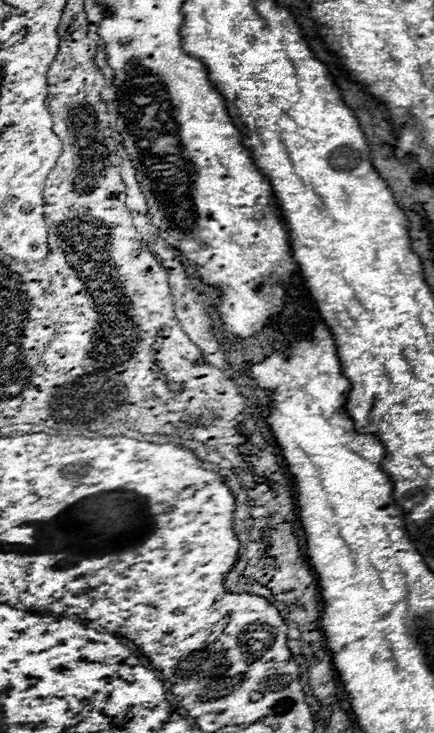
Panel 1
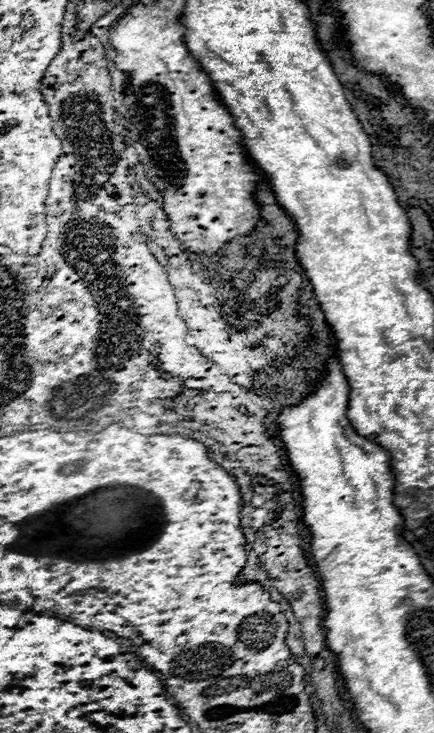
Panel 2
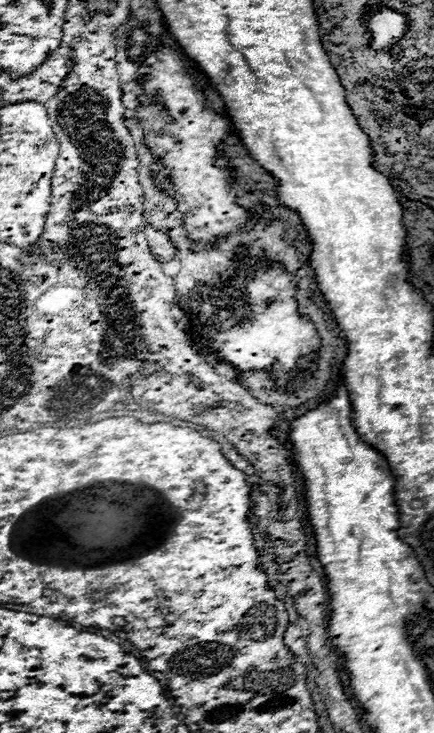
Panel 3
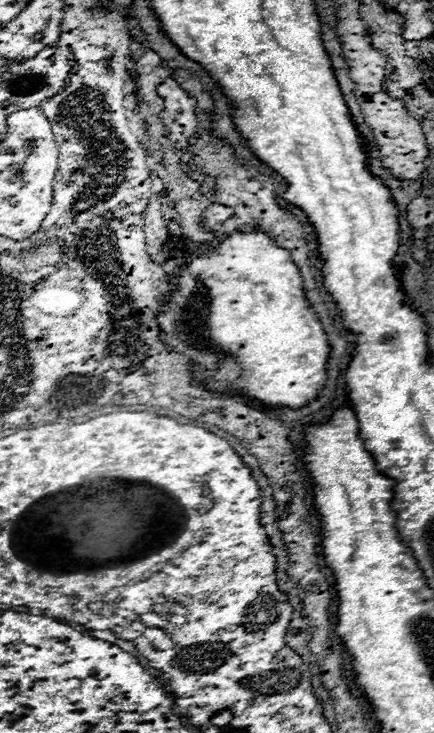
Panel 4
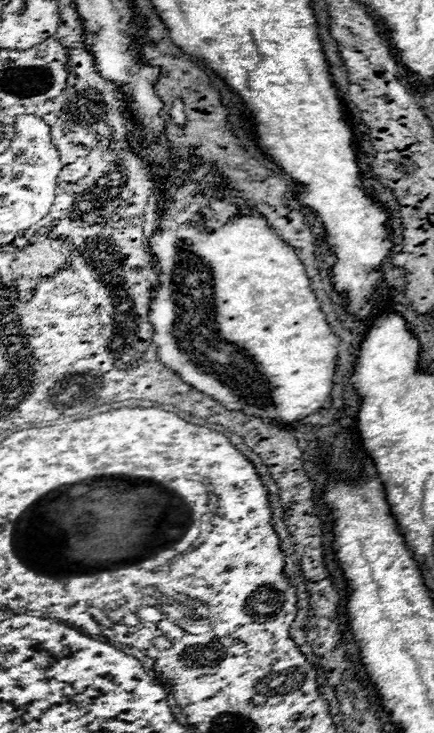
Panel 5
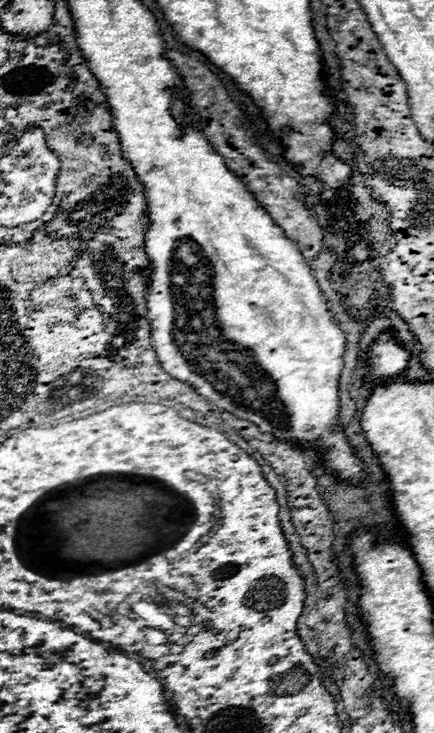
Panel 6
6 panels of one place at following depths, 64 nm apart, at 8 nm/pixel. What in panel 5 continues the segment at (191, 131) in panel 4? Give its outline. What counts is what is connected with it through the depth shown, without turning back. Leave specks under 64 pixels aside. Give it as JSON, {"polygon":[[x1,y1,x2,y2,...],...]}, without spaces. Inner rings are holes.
{"polygon":[[176,98,172,104,170,104,170,110,168,110,168,116,174,120,174,124,178,126,184,126,186,124,186,114,184,114,184,102,180,98]]}

